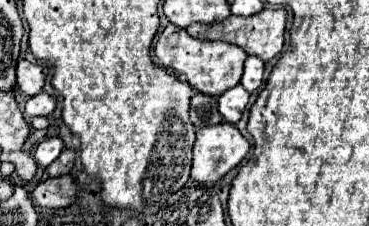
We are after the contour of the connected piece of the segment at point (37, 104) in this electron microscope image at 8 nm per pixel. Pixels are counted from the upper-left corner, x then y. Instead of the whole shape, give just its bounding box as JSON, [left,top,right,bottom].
[26,93,56,117]

